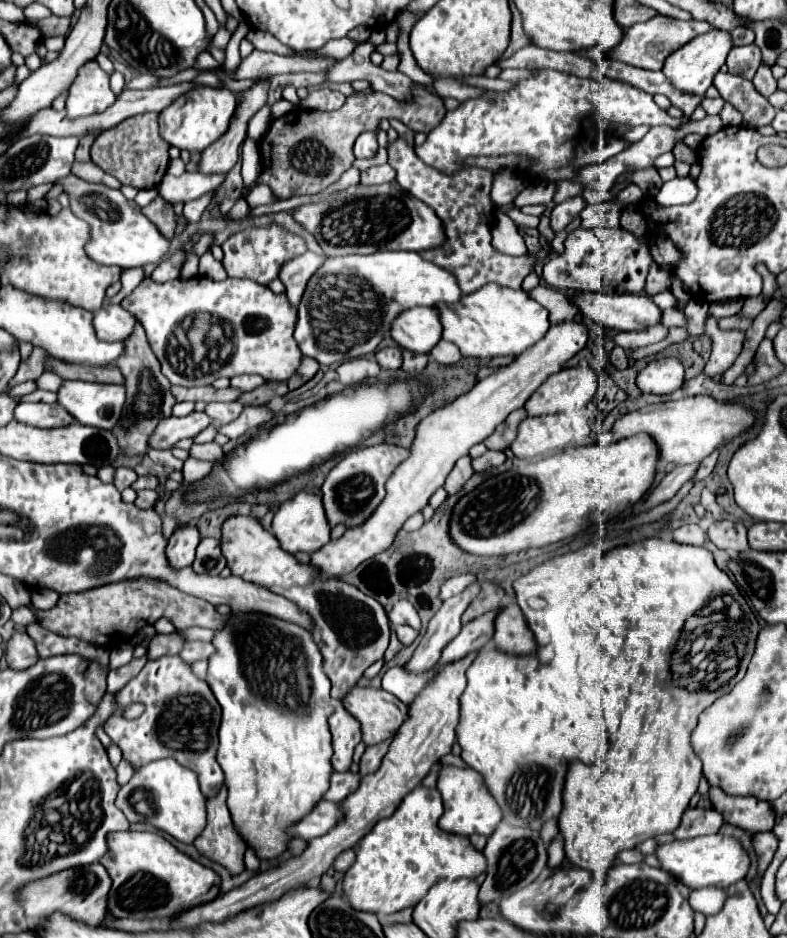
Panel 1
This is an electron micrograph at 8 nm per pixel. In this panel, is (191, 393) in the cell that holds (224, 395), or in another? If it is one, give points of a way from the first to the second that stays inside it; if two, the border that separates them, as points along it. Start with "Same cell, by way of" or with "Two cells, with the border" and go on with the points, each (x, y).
Same cell, by way of (208, 393)

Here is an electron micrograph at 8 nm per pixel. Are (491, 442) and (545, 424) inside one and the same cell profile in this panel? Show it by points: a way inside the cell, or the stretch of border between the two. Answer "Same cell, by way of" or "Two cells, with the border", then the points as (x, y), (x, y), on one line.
Two cells, with the border (509, 447), (512, 444), (512, 441), (514, 441), (514, 439), (517, 437), (518, 425), (527, 416)

